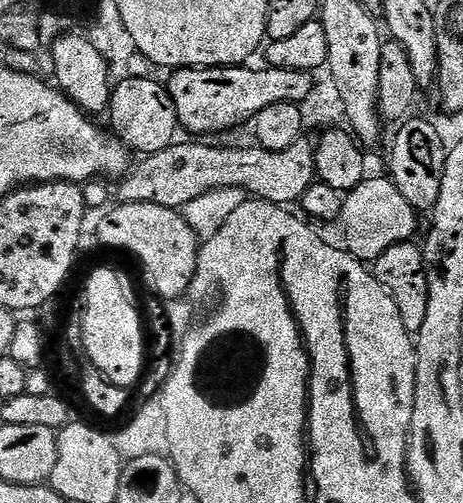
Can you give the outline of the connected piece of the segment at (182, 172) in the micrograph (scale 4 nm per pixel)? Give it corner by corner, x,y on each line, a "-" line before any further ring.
307,139
295,141
285,151
269,151
258,147
251,149
214,149
211,145
182,145
176,143
165,151
157,151
142,159
136,160
127,174
118,178
118,200
123,203
153,203
161,207
182,210
193,199
205,195
211,189
230,187
242,189
244,194
252,198
268,201
274,205
291,207
302,202
305,191
316,180
315,171
315,145

